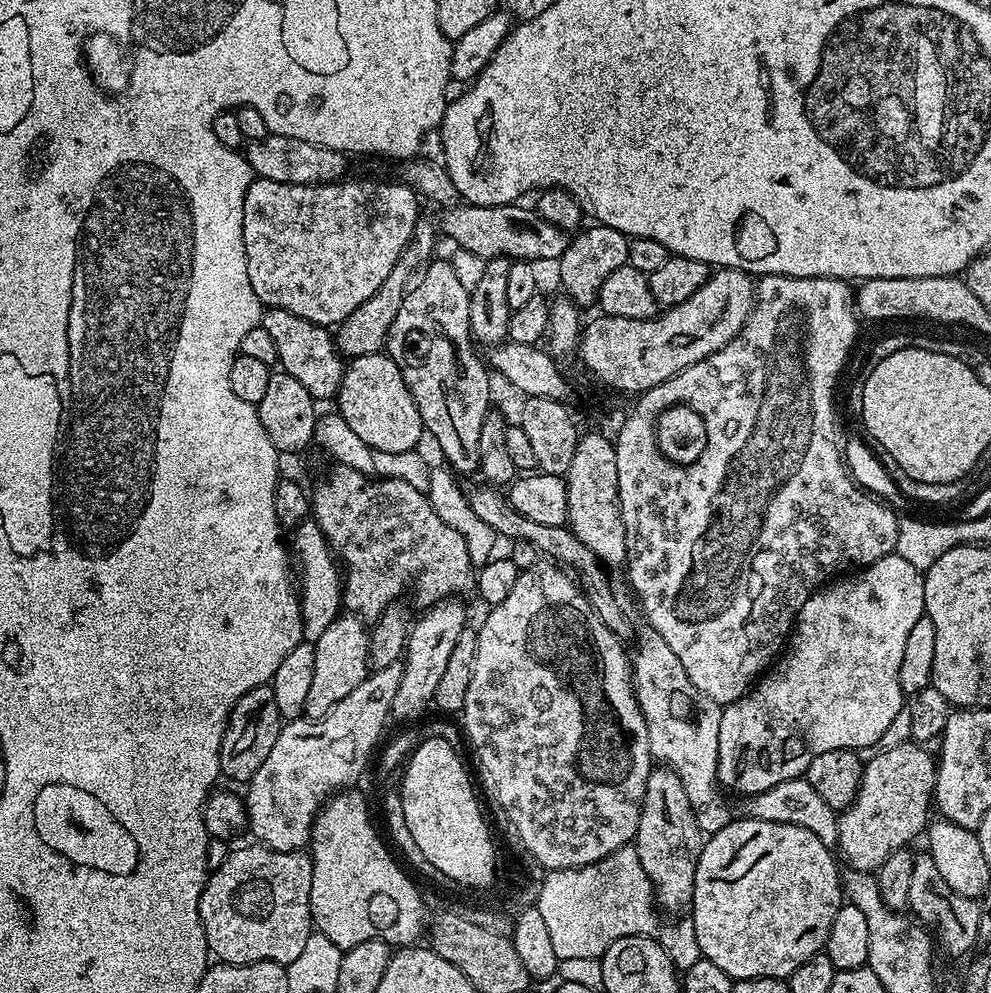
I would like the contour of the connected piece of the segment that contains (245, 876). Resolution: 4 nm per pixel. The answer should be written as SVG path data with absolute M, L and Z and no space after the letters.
M252 842L249 848L233 847L228 853L226 862L222 862L222 866L218 866L218 870L210 873L208 881L204 883L202 890L202 898L200 899L200 921L204 927L206 934L206 942L208 943L208 951L217 961L225 964L253 964L254 962L262 962L269 960L275 964L287 966L290 962L294 962L294 958L298 958L298 954L306 946L306 938L310 938L310 934L314 930L312 915L310 914L310 882L312 881L312 857L307 851L299 852L279 852L273 848L265 848L259 842Z

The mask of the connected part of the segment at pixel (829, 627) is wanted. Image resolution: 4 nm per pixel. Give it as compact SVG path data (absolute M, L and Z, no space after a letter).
M890 555L878 558L878 562L869 564L868 567L853 571L843 578L833 579L825 583L824 587L813 592L812 597L802 606L796 616L796 624L792 628L791 637L783 649L782 655L757 679L756 683L744 695L738 697L732 704L723 705L718 726L718 770L716 779L720 782L721 789L729 793L737 792L740 798L747 798L758 794L762 790L770 790L778 786L778 782L786 782L803 777L807 773L810 762L818 758L818 754L826 754L826 750L861 750L871 744L880 744L886 730L898 718L898 714L905 711L906 693L898 682L898 669L902 667L902 653L906 646L906 638L910 629L918 623L918 618L925 616L924 611L924 572L919 568L910 566L906 558Z

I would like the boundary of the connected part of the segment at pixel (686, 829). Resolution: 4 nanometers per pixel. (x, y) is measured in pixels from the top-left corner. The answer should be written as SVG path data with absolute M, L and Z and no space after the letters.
M653 767L646 782L646 794L640 807L634 847L638 850L638 862L642 862L642 870L646 870L646 874L652 879L652 890L656 894L657 905L665 913L676 912L679 908L687 909L691 905L694 874L698 870L698 858L704 849L705 839L705 833L701 832L694 810L690 806L690 798L686 798L686 786L682 784L682 778L678 778L676 771L670 767Z

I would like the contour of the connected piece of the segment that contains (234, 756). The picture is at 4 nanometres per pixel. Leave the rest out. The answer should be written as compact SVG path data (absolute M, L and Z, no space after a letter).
M263 684L254 690L246 690L246 694L242 694L242 698L238 698L238 702L232 707L232 713L224 726L220 747L221 773L232 780L252 780L254 774L258 774L258 766L262 766L262 761L269 756L281 727L278 698L274 698L272 687Z

